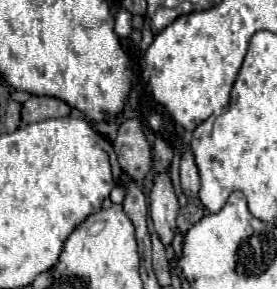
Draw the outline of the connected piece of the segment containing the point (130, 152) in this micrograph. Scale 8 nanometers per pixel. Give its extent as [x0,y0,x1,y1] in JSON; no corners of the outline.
[113,118,151,182]

